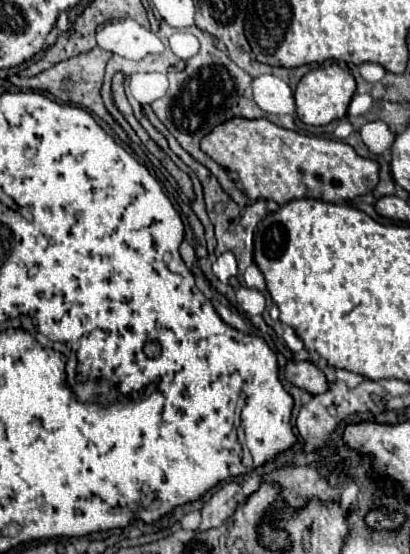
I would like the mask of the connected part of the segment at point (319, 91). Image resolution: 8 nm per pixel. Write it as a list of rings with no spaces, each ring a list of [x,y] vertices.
[[[338,64],[310,70],[308,74],[302,76],[302,80],[294,90],[296,114],[304,124],[312,124],[312,126],[322,126],[322,124],[330,124],[332,120],[340,120],[346,116],[354,90],[356,90],[354,76],[350,74],[350,70],[344,70]]]

